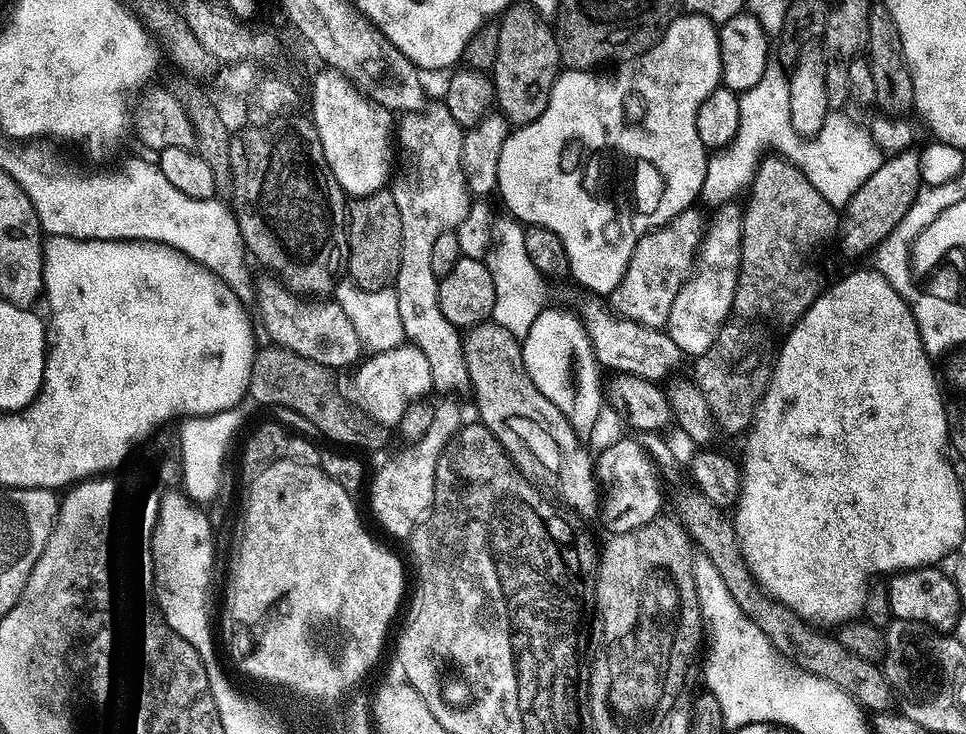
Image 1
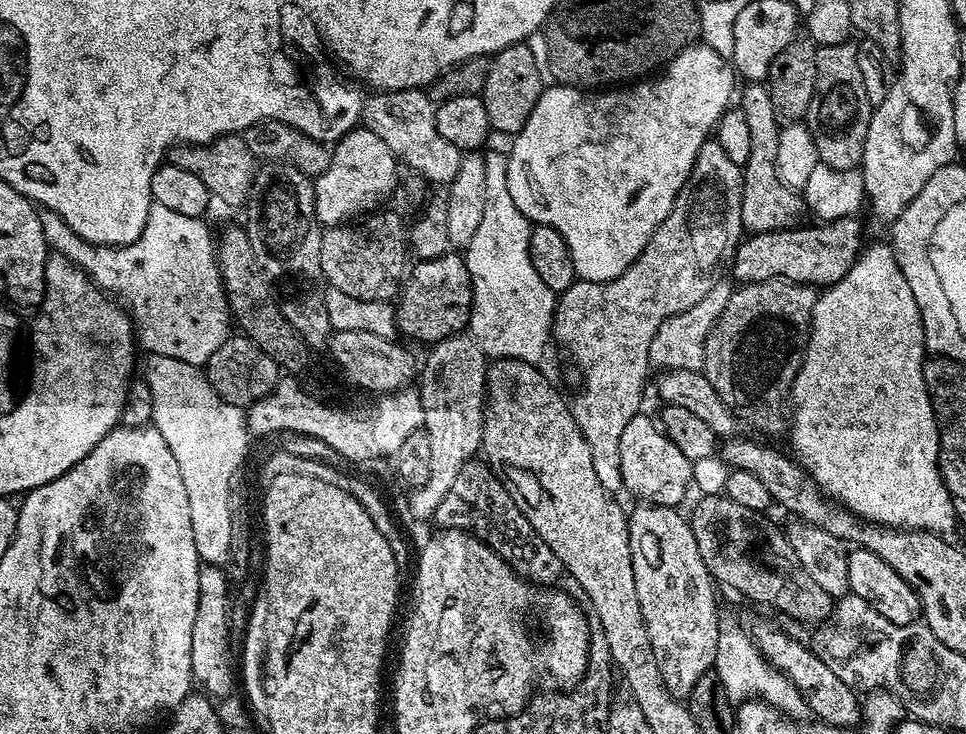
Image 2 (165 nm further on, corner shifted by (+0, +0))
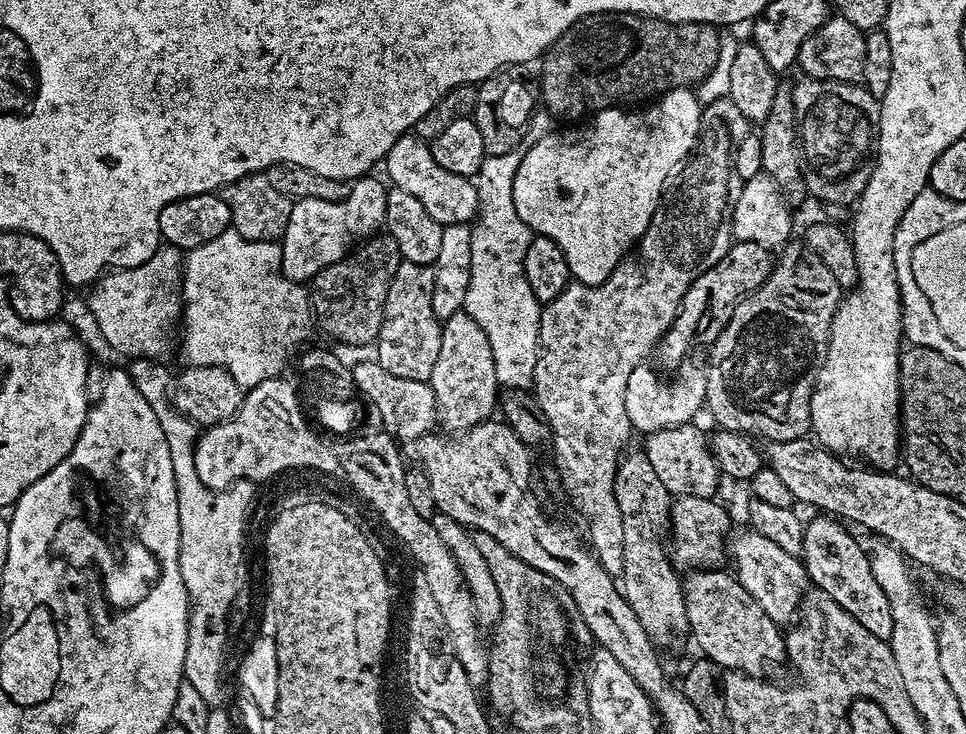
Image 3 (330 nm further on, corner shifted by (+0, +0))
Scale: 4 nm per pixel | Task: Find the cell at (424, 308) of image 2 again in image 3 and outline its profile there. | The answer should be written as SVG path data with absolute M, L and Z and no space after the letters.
M401 259L398 270L390 282L380 336L374 341L374 356L381 366L390 370L390 374L398 374L398 378L431 381L434 362L438 362L438 350L442 350L442 334L440 333L442 321L435 316L434 307L431 305L433 282L434 274L429 265L415 264L406 259Z

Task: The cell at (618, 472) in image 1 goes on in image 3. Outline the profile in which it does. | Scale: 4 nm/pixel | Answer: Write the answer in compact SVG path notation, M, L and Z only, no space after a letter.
M695 423L682 424L678 428L663 428L657 432L647 433L648 440L642 445L642 451L646 458L650 458L650 466L658 474L662 486L673 498L677 496L693 496L703 500L715 497L716 487L722 481L720 467L710 447L710 440L707 435L696 429Z

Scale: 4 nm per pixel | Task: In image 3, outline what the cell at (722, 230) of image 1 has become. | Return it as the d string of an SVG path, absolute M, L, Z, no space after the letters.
M647 363L634 366L630 379L626 381L626 414L637 433L647 434L663 428L678 428L682 424L695 421L696 411L705 407L704 387L706 372L703 367L679 369L680 381L677 384L663 384L654 369Z

